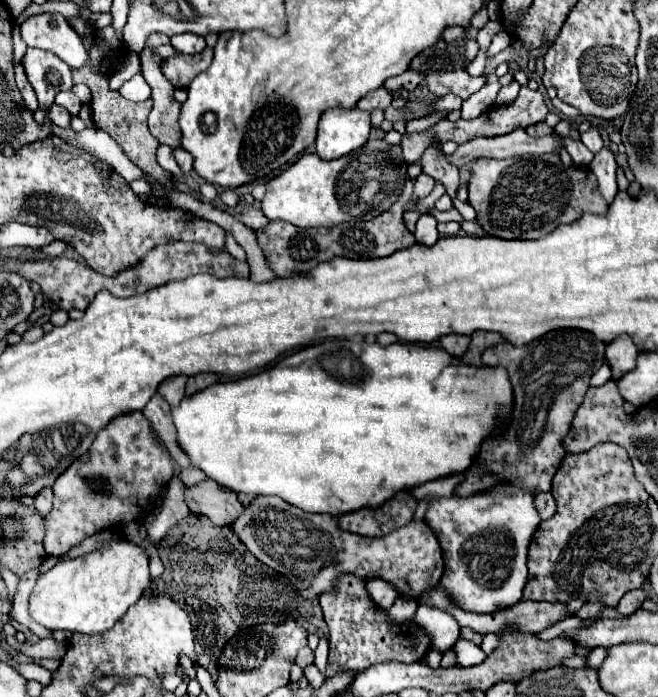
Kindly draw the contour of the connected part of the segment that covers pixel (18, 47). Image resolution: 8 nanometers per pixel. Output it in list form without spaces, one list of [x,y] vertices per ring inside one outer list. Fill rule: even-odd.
[[[19,26],[13,27],[12,35],[13,35],[13,49],[14,49],[13,64],[16,67],[21,62],[22,57],[24,56],[27,50],[27,45],[21,39]]]

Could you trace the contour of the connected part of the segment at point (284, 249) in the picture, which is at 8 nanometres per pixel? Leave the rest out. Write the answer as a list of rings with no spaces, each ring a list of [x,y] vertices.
[[[409,179],[405,183],[405,189],[397,203],[385,211],[383,215],[375,217],[373,221],[353,221],[353,223],[341,223],[337,227],[325,229],[299,229],[289,223],[269,223],[267,227],[257,231],[257,241],[271,265],[271,269],[279,277],[291,277],[297,273],[307,273],[309,269],[317,267],[323,261],[331,261],[335,257],[347,257],[347,259],[375,259],[375,257],[389,257],[399,249],[409,249],[415,243],[415,235],[405,227],[403,213],[407,205],[415,205],[417,201],[413,195],[413,181]]]

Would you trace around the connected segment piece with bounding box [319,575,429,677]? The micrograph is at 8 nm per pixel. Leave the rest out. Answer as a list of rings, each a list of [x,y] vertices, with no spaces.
[[[339,575],[333,583],[333,591],[323,593],[319,597],[321,609],[325,615],[325,623],[329,627],[329,667],[327,677],[333,677],[339,671],[353,669],[361,673],[373,663],[385,663],[389,659],[395,661],[421,661],[429,651],[429,637],[413,623],[391,623],[383,609],[375,605],[365,589],[365,581],[355,575]]]

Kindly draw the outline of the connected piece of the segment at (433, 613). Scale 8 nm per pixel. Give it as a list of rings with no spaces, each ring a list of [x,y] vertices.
[[[419,605],[415,613],[415,623],[431,638],[431,649],[444,653],[455,645],[459,639],[459,625],[455,619],[429,605]]]

